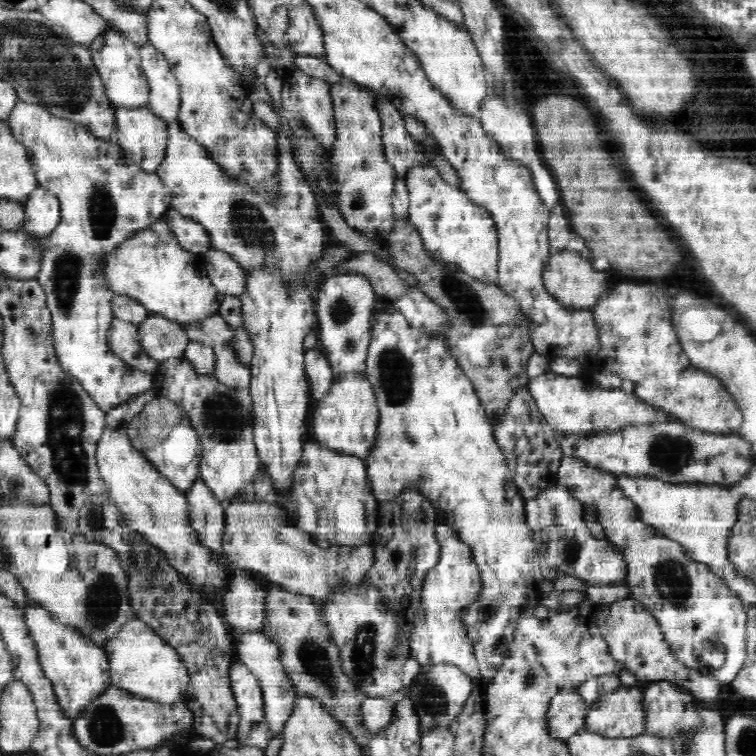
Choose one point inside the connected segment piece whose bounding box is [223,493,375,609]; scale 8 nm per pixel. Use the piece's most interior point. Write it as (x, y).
(255, 540)

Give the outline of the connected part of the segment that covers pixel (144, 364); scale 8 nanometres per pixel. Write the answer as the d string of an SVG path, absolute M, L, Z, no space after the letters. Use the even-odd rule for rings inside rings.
M113 318L107 332L108 348L116 358L128 366L144 372L154 372L159 363L143 351L137 337L138 331L138 326Z

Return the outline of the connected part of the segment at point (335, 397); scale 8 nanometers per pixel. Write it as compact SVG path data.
M364 375L348 376L339 383L334 382L331 391L324 396L314 411L313 441L321 448L363 461L372 457L379 440L380 410L374 389Z

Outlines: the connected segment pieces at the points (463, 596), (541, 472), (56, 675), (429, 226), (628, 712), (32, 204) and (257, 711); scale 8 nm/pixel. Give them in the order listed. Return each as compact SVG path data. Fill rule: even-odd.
M440 525L439 539L443 545L440 562L430 572L424 584L424 607L427 619L418 624L414 640L410 644L412 657L425 670L434 664L453 664L472 679L479 675L479 666L474 654L474 644L470 640L468 625L464 616L468 608L480 601L484 581L480 569L474 561L472 548L458 536L458 531L447 525Z
M526 388L515 391L508 403L504 419L495 430L496 443L501 447L519 495L532 500L557 483L557 473L564 458L556 441L557 431L538 411L534 397Z
M33 601L26 608L26 623L35 640L43 673L52 683L60 710L72 721L79 719L84 708L112 686L104 649L90 644L72 627L56 622L47 610L40 608Z
M427 164L414 166L406 174L410 197L410 220L420 235L428 256L437 263L448 263L483 283L499 281L499 239L496 223L489 212L473 203L456 185L448 183Z
M619 687L587 704L583 728L608 738L636 736L643 732L641 690Z
M44 186L36 188L22 206L25 211L22 224L38 237L52 232L62 220L59 196Z
M235 661L230 668L229 683L239 718L234 738L241 746L263 749L271 736L263 719L263 699L257 676L244 663Z

